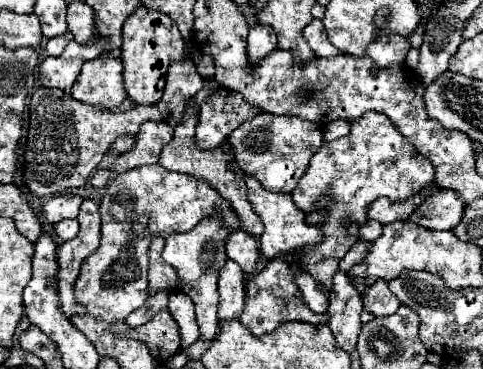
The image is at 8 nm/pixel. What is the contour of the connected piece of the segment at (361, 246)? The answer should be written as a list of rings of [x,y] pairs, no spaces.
[[[367,240],[355,242],[355,244],[351,246],[351,250],[345,254],[345,258],[341,258],[339,268],[341,268],[347,276],[349,276],[349,270],[351,270],[357,262],[363,262],[365,254],[369,254],[369,244],[373,244],[373,242],[367,242]]]

